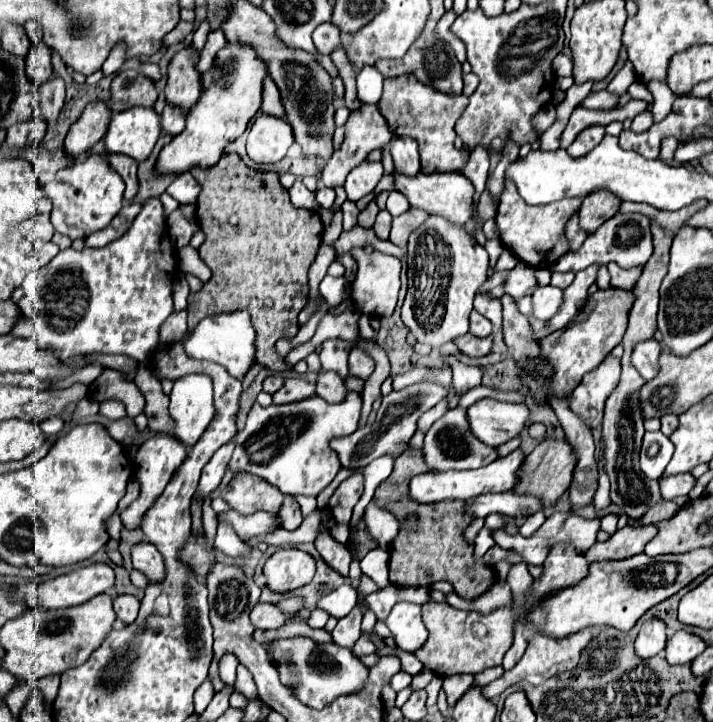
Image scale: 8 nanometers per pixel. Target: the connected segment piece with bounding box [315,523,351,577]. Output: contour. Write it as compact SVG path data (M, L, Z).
M321 523L319 527L319 535L315 539L315 547L321 555L321 559L339 575L347 577L349 575L349 563L351 563L351 553L345 545L337 543L331 535L329 535L329 527L327 523Z

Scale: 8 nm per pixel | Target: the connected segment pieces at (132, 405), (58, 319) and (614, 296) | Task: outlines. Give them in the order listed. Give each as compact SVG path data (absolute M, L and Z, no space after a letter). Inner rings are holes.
M105 369L103 375L95 383L91 383L89 389L91 389L91 395L93 395L93 389L95 389L93 397L97 401L105 401L105 399L123 401L125 407L127 407L127 415L133 417L133 419L145 407L145 399L139 393L139 389L131 381L125 381L123 375L117 369Z
M149 199L131 229L117 241L103 249L85 247L83 251L75 251L69 247L43 269L43 291L39 303L35 305L35 315L45 321L45 333L37 333L35 339L61 361L89 353L121 353L143 363L151 357L153 347L159 343L159 325L173 311L171 279L175 273L177 257L163 219L163 205L159 199Z
M605 289L597 291L595 297L589 297L583 311L575 317L573 325L567 325L561 331L555 331L539 341L543 355L547 357L549 365L557 371L551 379L539 379L531 371L525 377L525 383L531 387L535 399L541 403L549 395L549 391L557 397L569 395L585 373L593 371L609 353L613 347L617 347L623 339L623 333L627 329L627 317L629 309L633 307L633 291L621 291L621 289Z

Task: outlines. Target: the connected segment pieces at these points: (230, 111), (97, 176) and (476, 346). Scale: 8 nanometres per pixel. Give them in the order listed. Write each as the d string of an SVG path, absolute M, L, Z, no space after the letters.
M227 43L227 47L217 55L213 69L201 73L201 97L191 107L183 133L173 137L173 141L159 153L155 167L157 173L185 173L193 167L215 165L223 157L225 145L235 141L247 129L249 119L259 111L265 75L267 65L257 57L253 47Z
M87 155L77 159L73 165L59 169L55 179L43 187L47 197L53 201L51 223L57 233L69 239L85 239L91 233L107 227L123 205L125 183L111 169L103 155Z
M469 333L465 337L457 337L457 341L455 341L457 349L467 357L483 357L483 355L487 355L489 349L491 349L491 343L493 343L491 337L477 339L477 337L469 335Z

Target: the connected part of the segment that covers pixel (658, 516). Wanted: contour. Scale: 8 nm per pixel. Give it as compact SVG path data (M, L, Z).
M663 501L648 509L639 519L643 524L655 523L673 517L680 507L674 501Z

